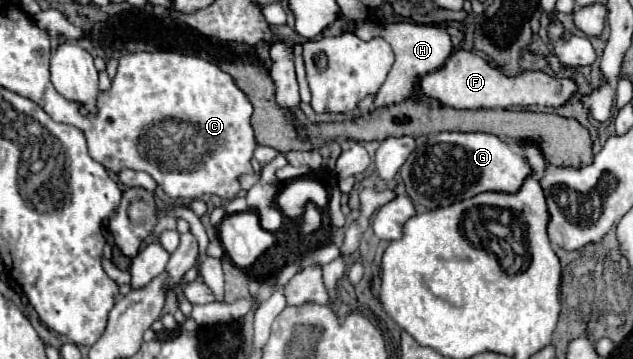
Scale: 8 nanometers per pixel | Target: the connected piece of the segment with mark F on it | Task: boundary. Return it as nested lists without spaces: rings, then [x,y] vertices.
[[[455,50],[443,68],[419,78],[419,90],[423,96],[437,100],[441,106],[459,110],[481,110],[481,108],[511,108],[520,106],[563,106],[575,92],[577,86],[569,78],[549,76],[545,72],[527,70],[515,78],[503,76],[497,68],[491,68],[479,54],[467,50]]]

